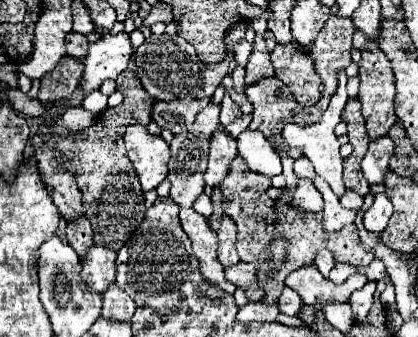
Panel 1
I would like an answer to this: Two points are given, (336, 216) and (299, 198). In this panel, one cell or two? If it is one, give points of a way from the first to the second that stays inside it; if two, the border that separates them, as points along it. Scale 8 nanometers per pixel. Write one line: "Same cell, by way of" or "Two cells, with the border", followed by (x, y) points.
Two cells, with the border (313, 180), (314, 185), (317, 187), (317, 190), (322, 194), (325, 203), (322, 213)

